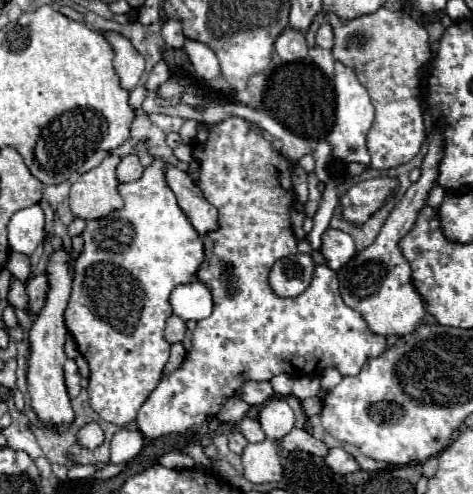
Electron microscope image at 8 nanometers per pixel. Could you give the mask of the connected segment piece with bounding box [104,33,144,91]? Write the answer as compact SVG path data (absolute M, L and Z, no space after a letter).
M104 33L104 37L110 41L110 45L114 47L114 53L116 53L114 55L114 69L120 77L120 87L126 91L132 91L144 73L144 57L122 35Z

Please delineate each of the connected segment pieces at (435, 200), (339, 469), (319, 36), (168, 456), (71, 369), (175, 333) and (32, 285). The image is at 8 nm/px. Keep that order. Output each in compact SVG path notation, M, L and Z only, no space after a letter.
M436 183L436 185L430 189L430 193L428 193L426 205L428 205L428 207L432 207L436 213L438 213L438 209L440 209L442 199L444 199L444 191L446 191L446 189L442 189L442 187Z
M340 447L338 449L330 449L330 453L326 455L326 465L330 469L334 469L334 473L338 473L338 475L356 473L360 469L358 461L350 453L346 453L344 449L340 449Z
M322 23L320 29L316 31L316 45L322 49L330 49L334 45L334 35L332 35L332 27L328 23Z
M171 451L159 456L157 463L171 469L190 469L195 466L193 458L179 451Z
M68 359L64 363L64 377L66 377L66 387L68 387L68 395L70 399L74 399L78 393L80 393L80 373L78 373L78 367L74 363L74 359Z
M172 315L172 317L166 321L166 341L168 341L168 343L178 343L178 341L184 339L184 333L186 333L184 321L182 321L178 315Z
M38 275L38 277L32 277L28 287L26 287L26 293L28 293L28 313L30 315L38 315L42 305L44 305L44 297L46 297L46 275Z

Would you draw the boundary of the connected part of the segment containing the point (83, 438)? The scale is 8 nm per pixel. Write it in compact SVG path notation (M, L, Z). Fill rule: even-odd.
M92 421L92 423L86 423L84 427L78 429L76 441L78 441L78 445L84 447L84 449L96 449L98 445L104 443L104 431L102 431L100 425L94 423L94 421Z

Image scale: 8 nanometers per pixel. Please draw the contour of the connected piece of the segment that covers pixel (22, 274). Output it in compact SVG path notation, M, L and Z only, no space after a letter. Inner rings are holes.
M12 253L8 263L6 263L6 269L18 277L20 281L24 281L28 275L30 275L30 259L28 255L22 255L22 253Z

